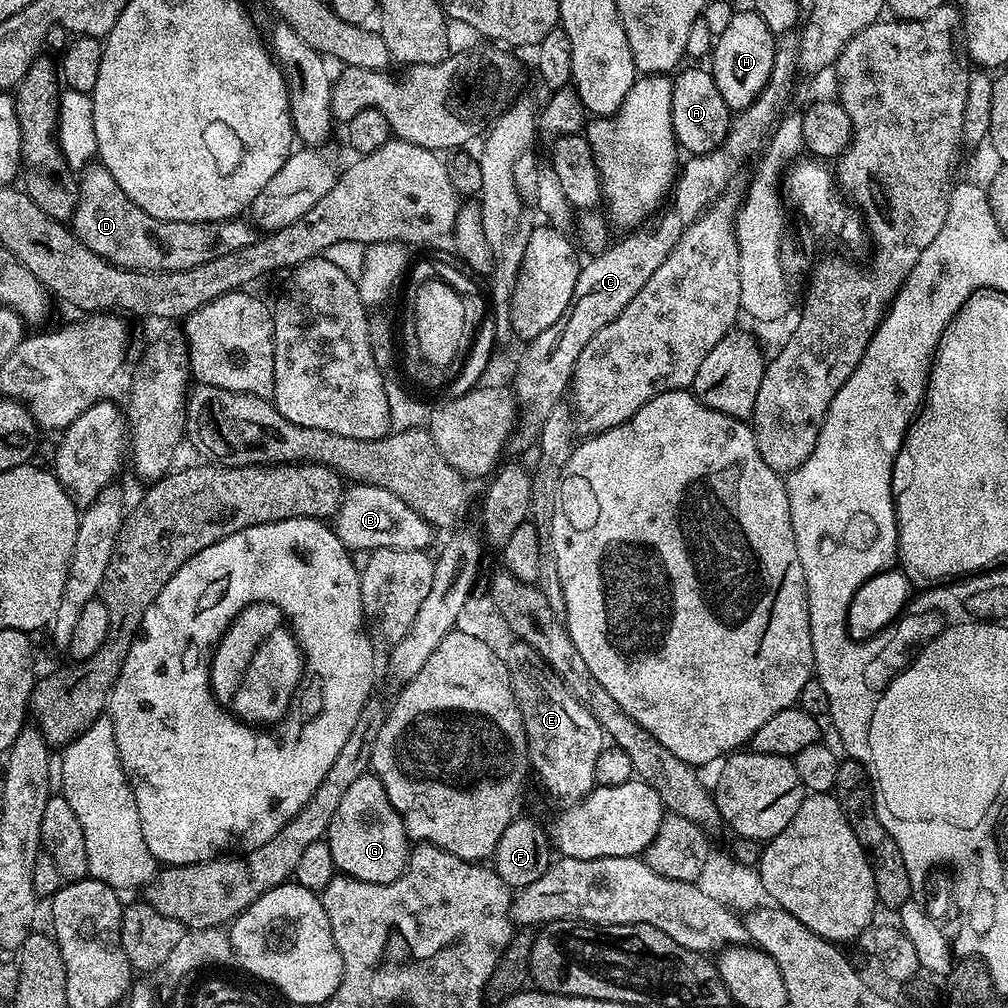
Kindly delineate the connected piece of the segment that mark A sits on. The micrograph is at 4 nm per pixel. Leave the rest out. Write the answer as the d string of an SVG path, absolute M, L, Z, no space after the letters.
M686 68L677 71L672 80L672 129L683 151L685 148L692 156L705 156L728 139L730 110L726 102L722 102L722 94L718 94L711 71Z

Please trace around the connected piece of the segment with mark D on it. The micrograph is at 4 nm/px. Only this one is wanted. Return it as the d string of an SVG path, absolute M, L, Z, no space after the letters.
M92 162L87 167L80 184L79 203L70 213L70 229L107 264L127 268L129 272L177 272L190 270L190 266L202 266L202 262L210 262L210 258L220 255L222 245L216 241L216 232L212 229L215 227L211 223L154 218L154 214L146 214L142 206L126 195L103 164Z

